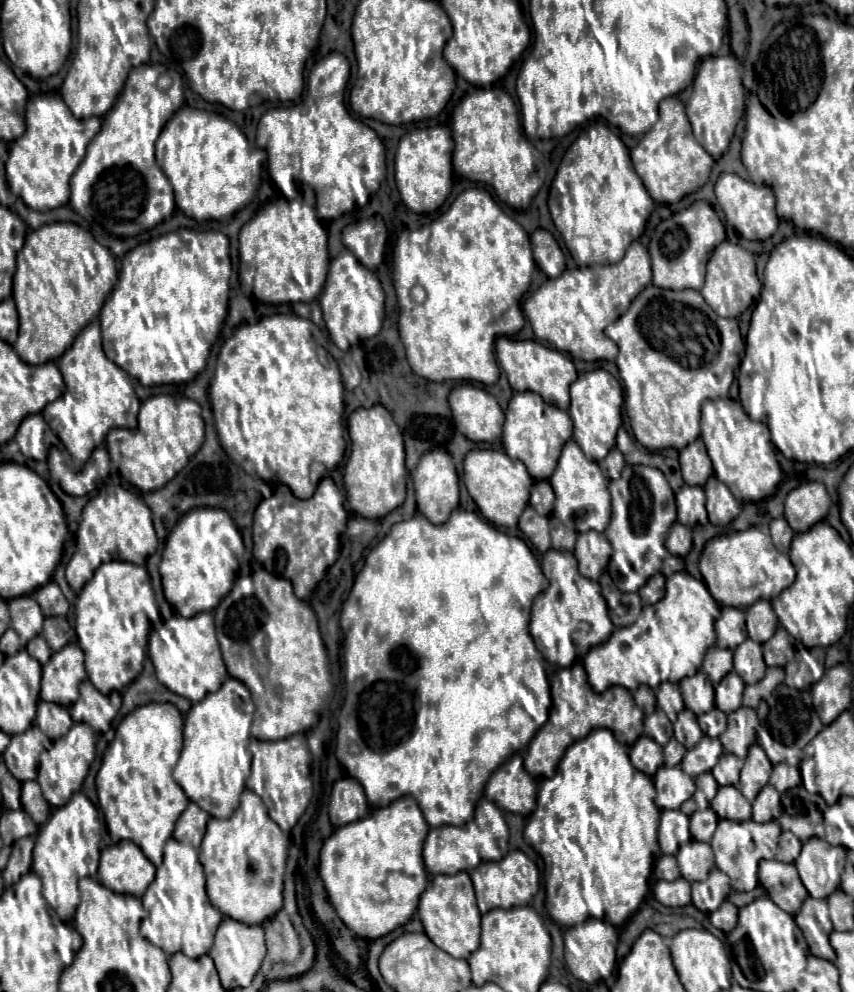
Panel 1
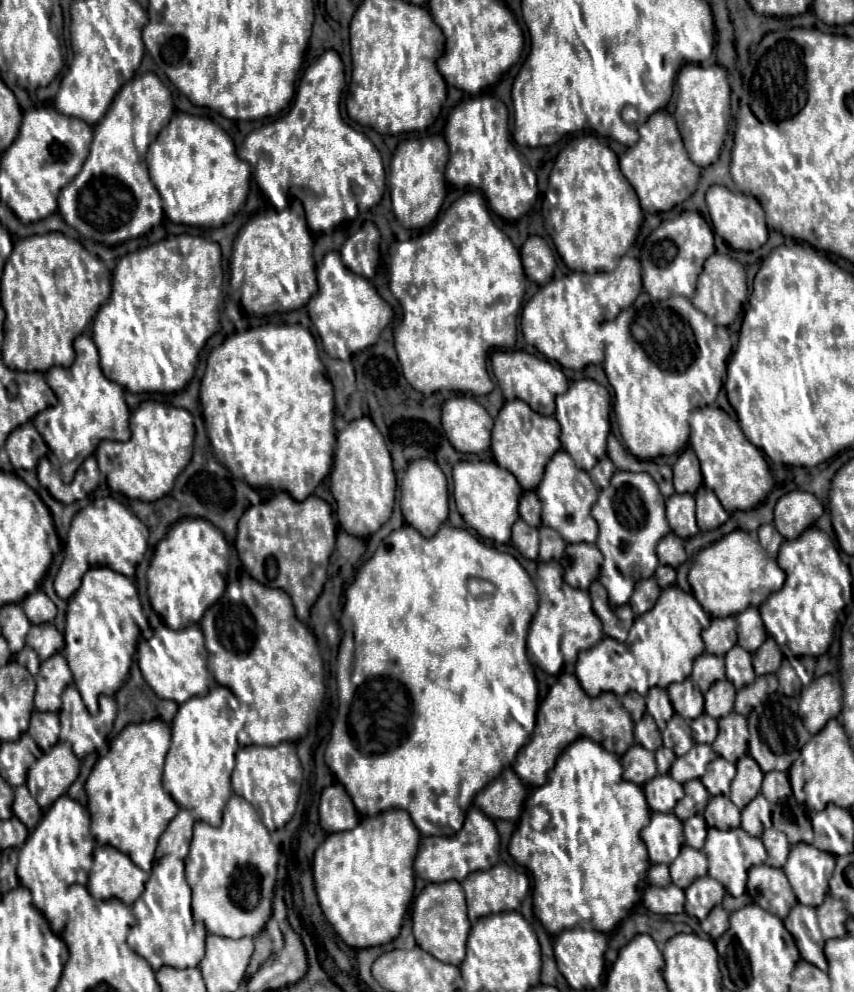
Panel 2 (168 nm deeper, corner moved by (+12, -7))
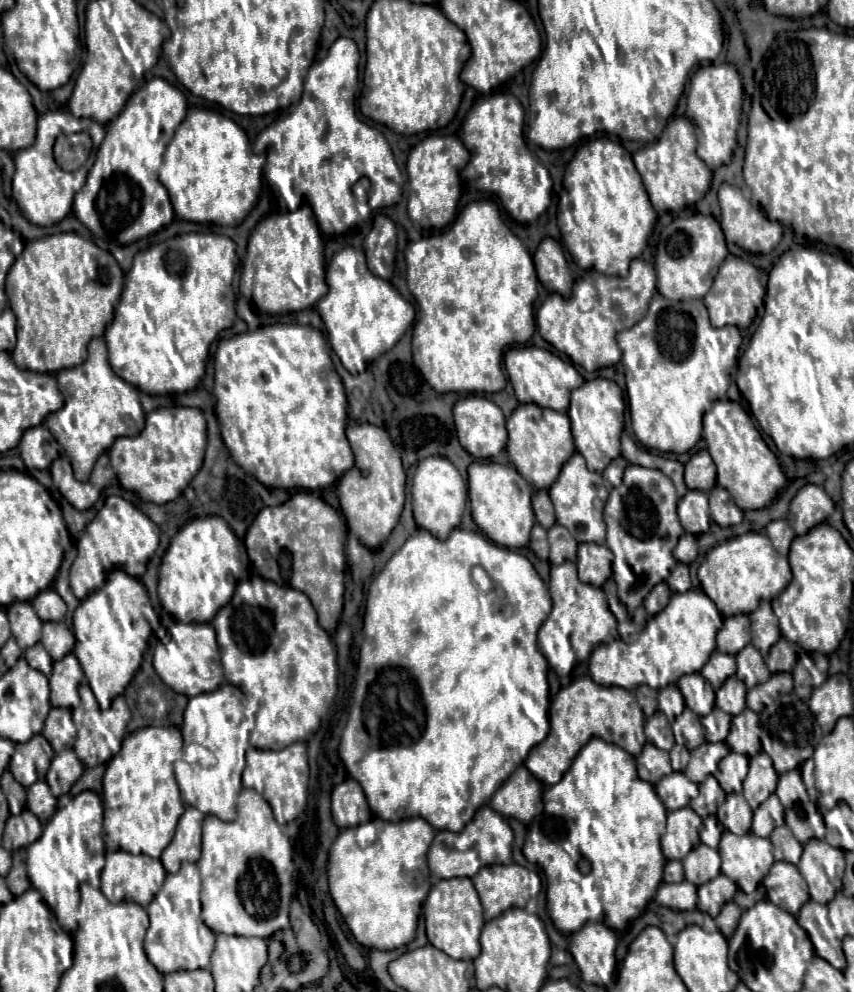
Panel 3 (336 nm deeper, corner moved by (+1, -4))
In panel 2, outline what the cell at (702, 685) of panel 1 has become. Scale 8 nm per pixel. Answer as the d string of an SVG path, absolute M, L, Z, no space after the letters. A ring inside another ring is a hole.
M686 679L682 683L672 683L668 687L668 695L674 711L684 719L692 721L704 713L704 697L698 691L698 687L694 687L692 679Z

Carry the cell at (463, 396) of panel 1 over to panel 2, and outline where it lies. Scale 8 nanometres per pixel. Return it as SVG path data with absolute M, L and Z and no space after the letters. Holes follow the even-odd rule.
M456 395L442 405L442 429L460 453L480 453L490 447L492 417L488 411L466 395Z

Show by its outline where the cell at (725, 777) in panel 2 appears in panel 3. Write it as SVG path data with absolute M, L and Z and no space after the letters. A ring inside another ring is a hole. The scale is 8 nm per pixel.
M729 752L725 756L725 760L721 760L721 764L715 772L715 778L727 794L731 794L731 792L741 794L741 784L747 776L747 770L749 770L749 758L741 756L737 752Z

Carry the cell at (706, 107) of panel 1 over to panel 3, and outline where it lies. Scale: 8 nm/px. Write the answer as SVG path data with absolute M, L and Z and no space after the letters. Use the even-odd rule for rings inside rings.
M729 62L719 66L707 64L701 66L689 82L689 96L687 96L687 118L695 124L697 134L697 156L711 168L719 168L731 162L733 150L737 146L737 128L741 116L741 100L743 100L743 86L741 78Z

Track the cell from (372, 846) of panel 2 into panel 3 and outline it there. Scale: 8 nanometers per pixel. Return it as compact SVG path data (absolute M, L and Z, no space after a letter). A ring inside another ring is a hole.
M373 818L365 824L359 824L357 828L345 828L339 832L337 840L329 850L329 862L327 862L329 892L359 944L375 950L395 950L409 944L415 938L419 912L431 888L425 856L429 844L433 842L433 836L435 828L423 818L407 818L401 822L387 822L381 818Z

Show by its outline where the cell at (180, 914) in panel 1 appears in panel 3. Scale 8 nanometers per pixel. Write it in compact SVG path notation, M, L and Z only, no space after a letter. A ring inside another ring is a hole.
M183 862L177 874L167 874L161 892L147 906L151 926L147 928L143 948L151 964L163 974L177 970L209 968L209 958L215 948L215 934L203 924L199 916L201 914L199 890L201 890L201 878L197 864Z

